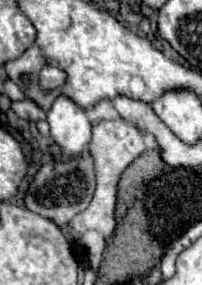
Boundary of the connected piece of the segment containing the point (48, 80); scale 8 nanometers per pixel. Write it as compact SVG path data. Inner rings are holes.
M44 67L42 73L40 73L40 79L42 79L42 89L54 89L54 87L58 87L58 85L64 83L66 75L60 69Z

